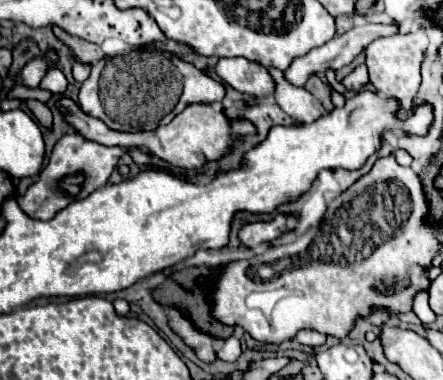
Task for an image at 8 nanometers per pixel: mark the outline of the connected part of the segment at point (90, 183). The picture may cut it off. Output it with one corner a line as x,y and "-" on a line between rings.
66,134
56,144
50,164
40,172
40,180
28,188
28,192
18,200
20,208
30,216
38,220
50,220
56,216
56,212
64,210
68,204
86,198
94,190
106,186
112,170
116,168
122,154
130,152
128,148
108,148
98,142
86,140
80,134

